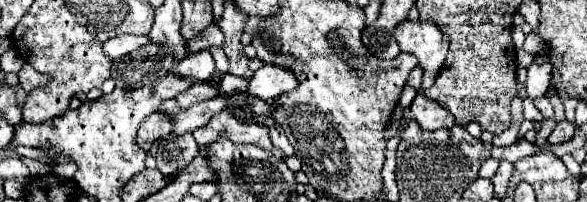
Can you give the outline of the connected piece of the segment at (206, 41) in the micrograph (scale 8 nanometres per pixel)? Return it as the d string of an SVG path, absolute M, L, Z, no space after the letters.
M211 23L207 29L203 29L203 31L199 33L199 37L195 37L193 41L189 41L187 45L189 45L191 53L197 53L197 51L201 51L201 49L209 49L209 47L213 47L213 45L221 47L221 45L223 45L223 33L219 31L217 25Z

